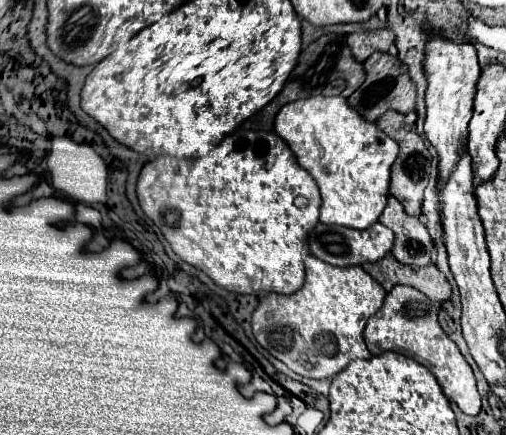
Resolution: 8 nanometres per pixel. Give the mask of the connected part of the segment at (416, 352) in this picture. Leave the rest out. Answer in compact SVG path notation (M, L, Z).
M395 286L387 294L381 310L369 318L365 326L365 344L373 356L379 356L383 352L399 352L411 356L435 374L447 400L455 402L461 408L461 412L477 416L481 412L481 398L475 386L473 370L461 356L455 342L439 326L437 312L437 304L433 304L423 292L411 286Z

